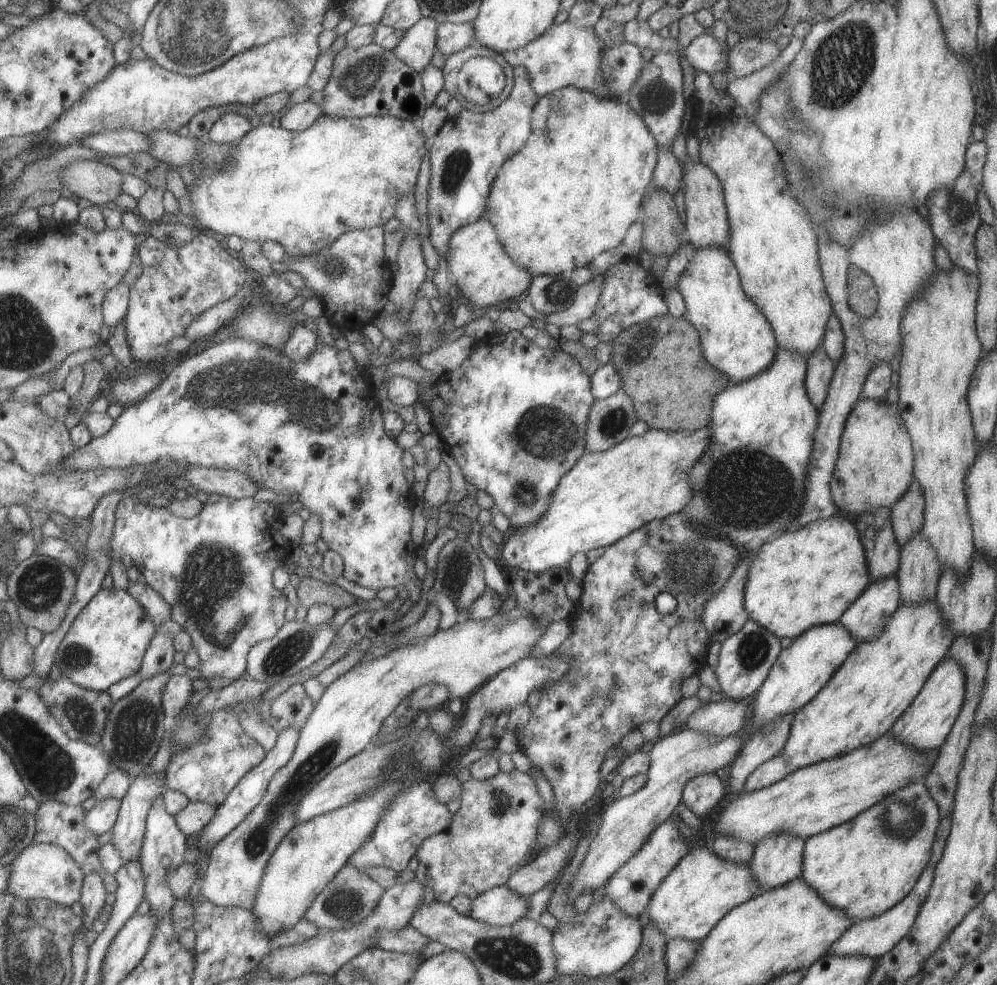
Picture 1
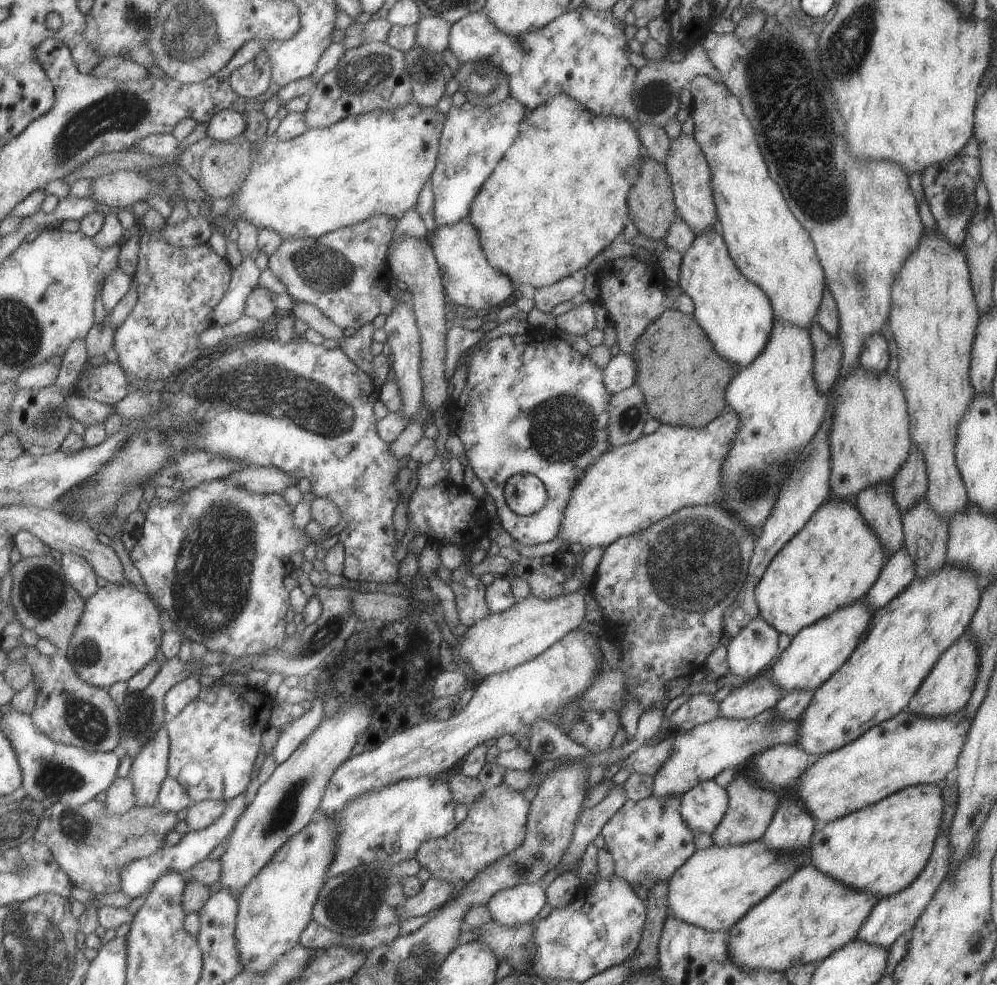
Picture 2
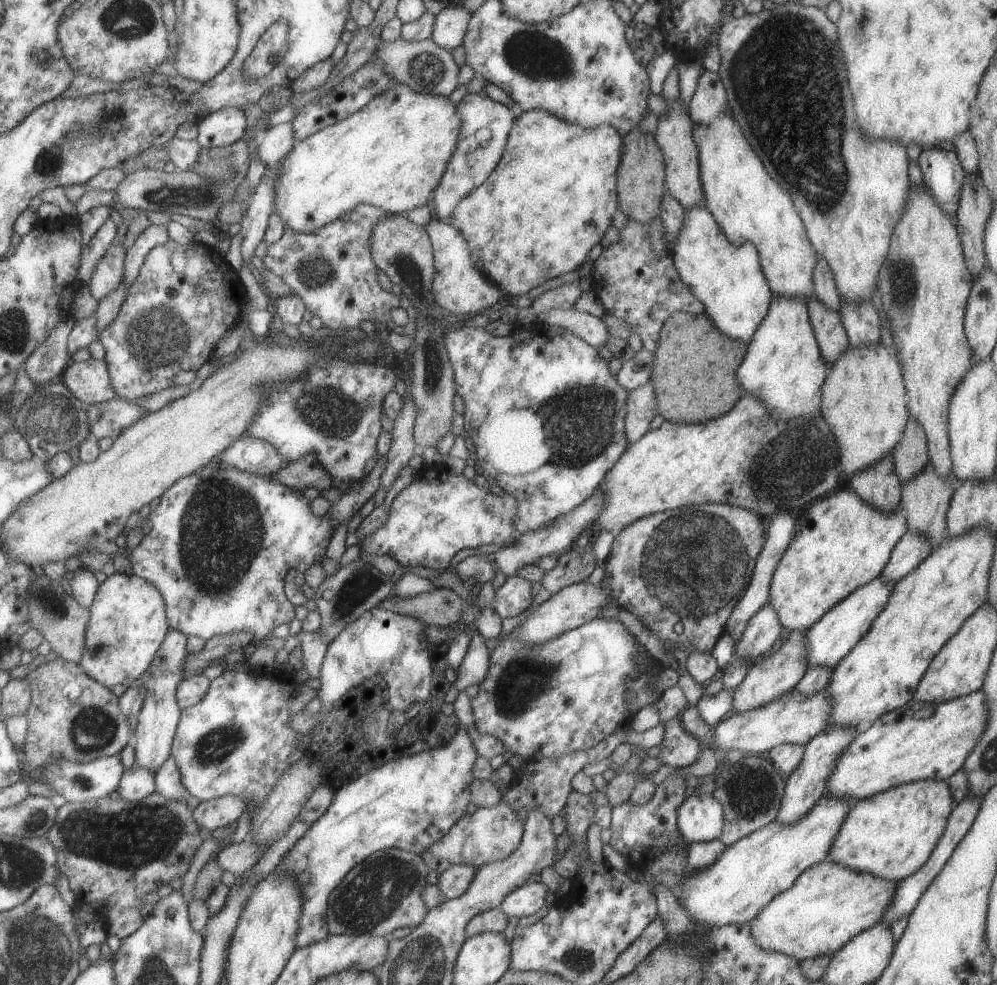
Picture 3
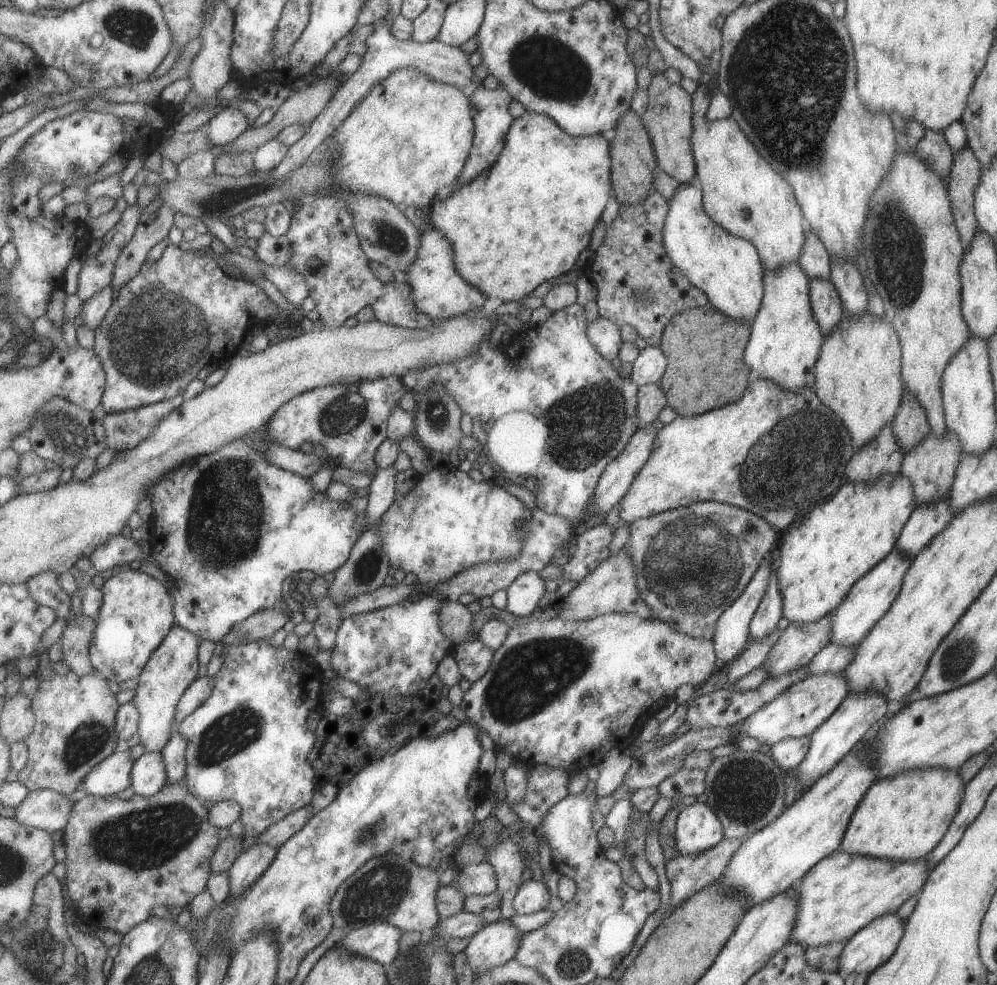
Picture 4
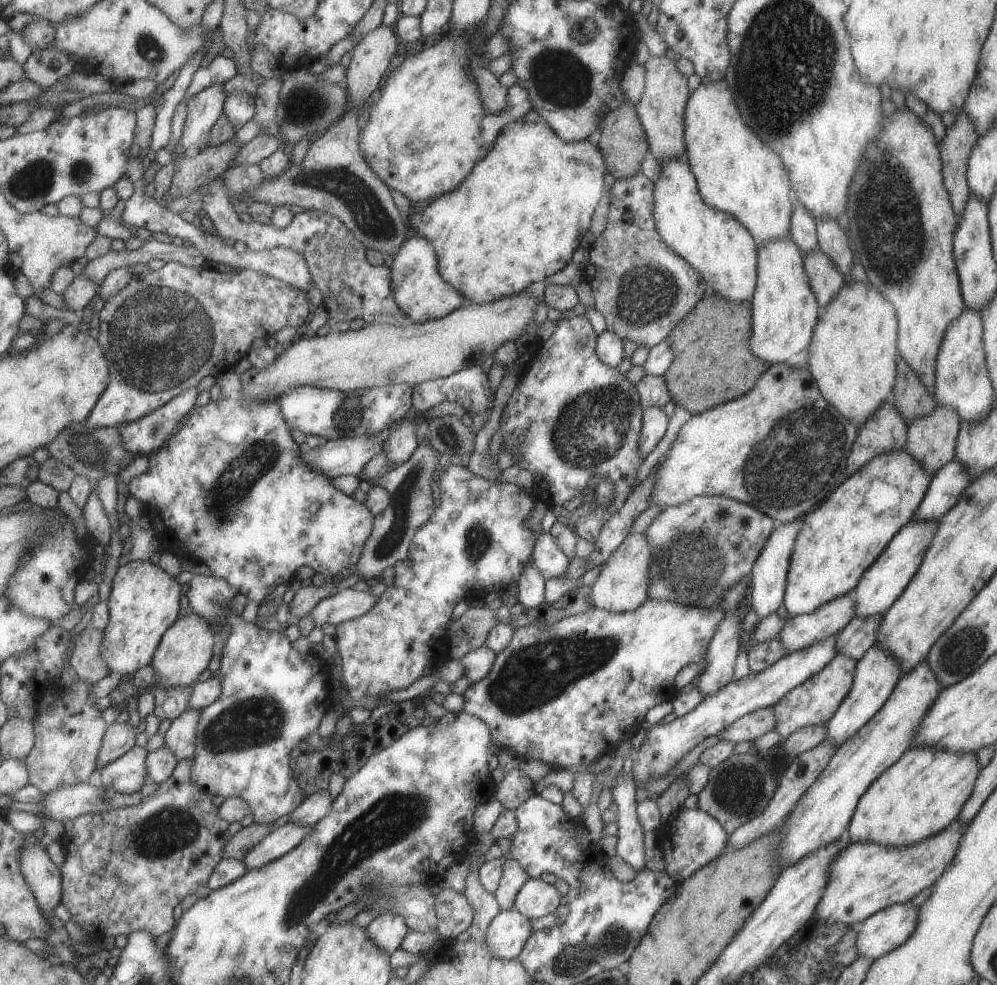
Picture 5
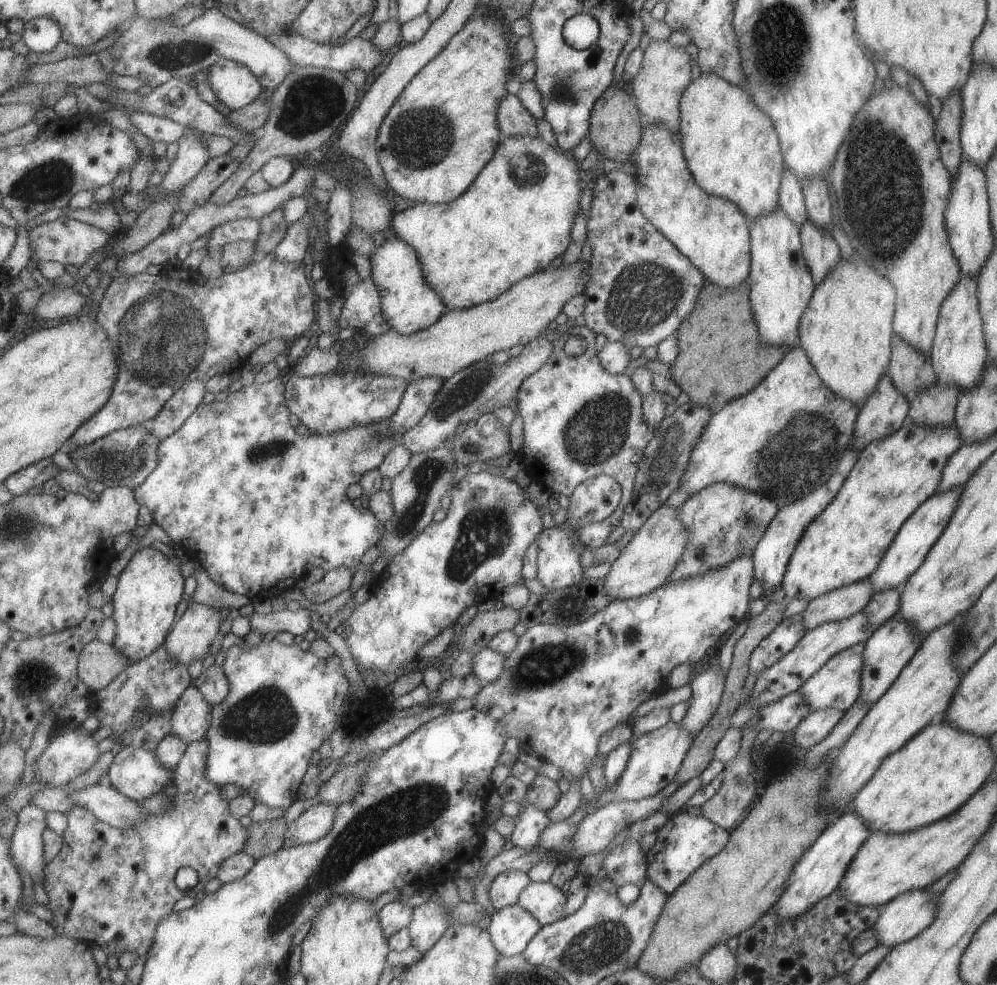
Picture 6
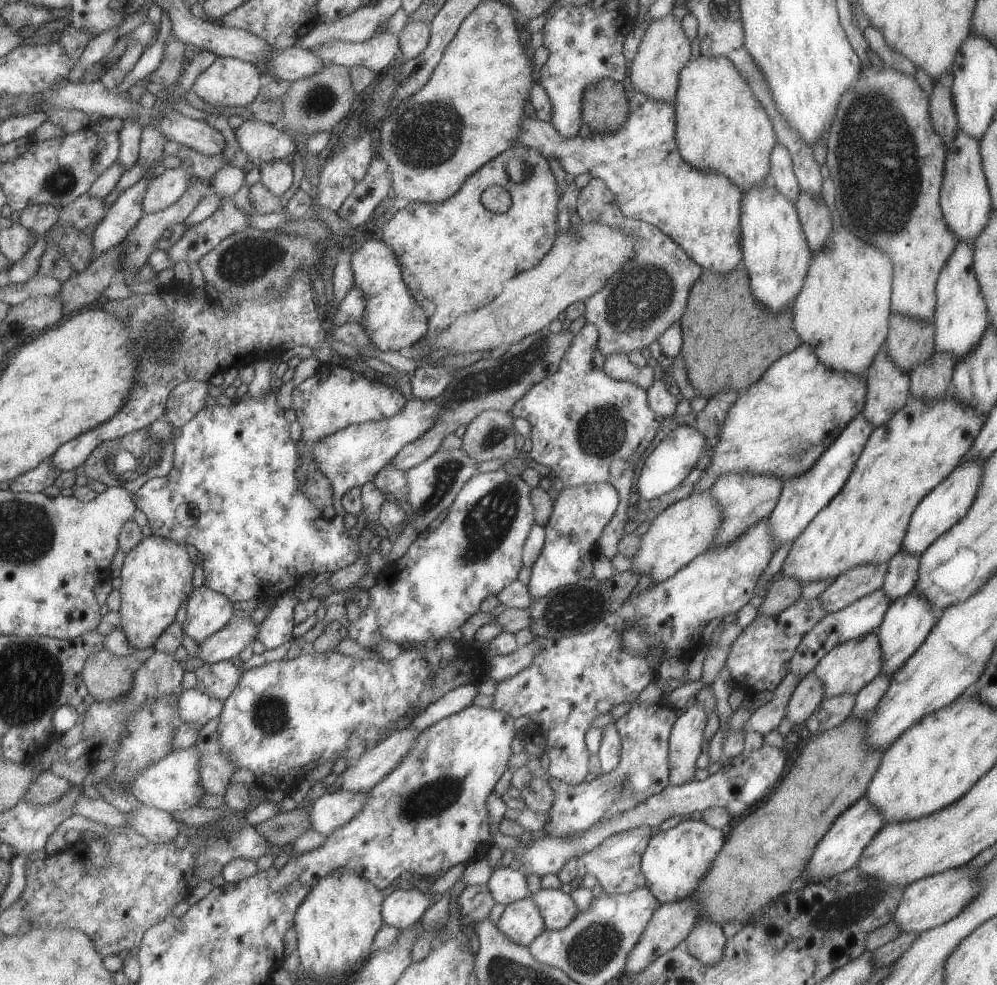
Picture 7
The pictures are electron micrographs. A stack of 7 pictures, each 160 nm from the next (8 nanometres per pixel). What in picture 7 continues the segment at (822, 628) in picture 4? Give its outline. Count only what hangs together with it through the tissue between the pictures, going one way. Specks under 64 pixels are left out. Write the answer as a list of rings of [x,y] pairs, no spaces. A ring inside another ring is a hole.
[[[886,563],[864,564],[844,570],[817,598],[828,613],[841,610],[881,588],[887,567]]]

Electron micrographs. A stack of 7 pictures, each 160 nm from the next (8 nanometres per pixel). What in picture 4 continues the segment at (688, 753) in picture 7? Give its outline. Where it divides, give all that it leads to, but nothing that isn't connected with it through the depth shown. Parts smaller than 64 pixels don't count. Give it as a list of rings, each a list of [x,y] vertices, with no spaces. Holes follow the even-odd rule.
[[[767,557],[757,567],[757,570],[749,578],[744,589],[739,593],[739,596],[718,616],[714,631],[712,634],[712,647],[717,658],[721,658],[723,662],[728,664],[732,661],[743,649],[746,648],[750,641],[750,632],[748,629],[749,621],[759,604],[761,595],[766,587],[766,580],[771,570],[770,559]]]

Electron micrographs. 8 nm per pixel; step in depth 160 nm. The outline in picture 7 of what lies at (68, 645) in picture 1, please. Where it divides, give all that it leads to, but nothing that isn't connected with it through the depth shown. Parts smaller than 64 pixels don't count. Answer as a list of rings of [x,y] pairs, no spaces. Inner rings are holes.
[[[151,535],[144,538],[131,552],[126,553],[121,570],[122,592],[122,628],[127,633],[134,650],[143,650],[156,644],[159,637],[169,628],[177,618],[179,608],[183,602],[189,600],[193,587],[193,574],[195,574],[195,562],[189,556],[189,548],[185,544],[179,544],[176,540],[162,536]]]

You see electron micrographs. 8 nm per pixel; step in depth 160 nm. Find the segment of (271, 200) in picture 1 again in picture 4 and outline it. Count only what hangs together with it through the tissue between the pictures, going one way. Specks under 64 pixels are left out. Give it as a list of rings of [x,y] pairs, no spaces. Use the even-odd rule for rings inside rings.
[[[403,67],[389,73],[383,80],[373,84],[370,91],[360,100],[358,107],[351,111],[351,114],[343,120],[338,126],[338,130],[331,137],[332,141],[338,148],[338,152],[334,153],[334,162],[330,173],[332,179],[336,182],[334,187],[340,189],[349,189],[350,191],[359,191],[366,195],[379,195],[393,202],[397,206],[415,207],[422,210],[427,210],[433,203],[436,197],[442,195],[445,188],[449,188],[453,181],[461,174],[465,161],[469,156],[469,149],[471,148],[474,135],[474,122],[472,121],[471,103],[461,89],[457,87],[431,80],[422,72],[419,72],[413,67]]]

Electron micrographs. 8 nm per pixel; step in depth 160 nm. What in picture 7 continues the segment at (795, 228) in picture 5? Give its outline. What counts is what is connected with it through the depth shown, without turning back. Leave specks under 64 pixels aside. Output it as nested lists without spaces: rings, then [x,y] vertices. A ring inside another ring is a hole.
[[[775,145],[769,153],[768,178],[770,183],[792,203],[800,190],[795,178],[789,152],[784,146]]]

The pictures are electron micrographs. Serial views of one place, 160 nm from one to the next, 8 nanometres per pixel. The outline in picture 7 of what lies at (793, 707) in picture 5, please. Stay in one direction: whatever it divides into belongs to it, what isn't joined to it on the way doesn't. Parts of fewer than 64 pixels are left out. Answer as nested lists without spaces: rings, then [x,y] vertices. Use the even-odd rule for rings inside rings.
[[[877,632],[865,633],[854,639],[837,644],[829,649],[814,666],[816,675],[824,684],[824,697],[832,697],[843,693],[855,695],[874,676],[882,672],[882,652]]]

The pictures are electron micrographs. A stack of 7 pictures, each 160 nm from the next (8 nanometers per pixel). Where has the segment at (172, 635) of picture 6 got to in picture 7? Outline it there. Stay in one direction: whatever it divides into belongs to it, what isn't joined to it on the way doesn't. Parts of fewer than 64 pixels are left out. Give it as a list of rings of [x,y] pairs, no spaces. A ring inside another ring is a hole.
[[[205,584],[195,587],[187,601],[186,634],[197,643],[215,634],[235,617],[235,604],[225,594],[211,590]]]

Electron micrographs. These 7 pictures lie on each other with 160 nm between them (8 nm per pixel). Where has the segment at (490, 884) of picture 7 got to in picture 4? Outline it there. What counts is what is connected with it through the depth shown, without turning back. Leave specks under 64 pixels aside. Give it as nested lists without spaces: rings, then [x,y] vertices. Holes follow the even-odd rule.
[[[493,816],[485,817],[480,822],[483,827],[481,842],[486,846],[486,862],[491,864],[496,874],[496,892],[500,900],[500,916],[511,919],[516,914],[512,900],[521,884],[521,872],[524,864],[517,853],[516,844],[509,837],[500,843],[496,840],[501,824]],[[500,825],[500,827],[496,827]]]

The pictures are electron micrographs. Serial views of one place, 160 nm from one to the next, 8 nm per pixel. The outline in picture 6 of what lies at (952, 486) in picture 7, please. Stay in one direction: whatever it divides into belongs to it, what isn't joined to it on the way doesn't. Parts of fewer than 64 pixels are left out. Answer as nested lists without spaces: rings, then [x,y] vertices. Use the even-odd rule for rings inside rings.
[[[957,485],[946,491],[939,491],[936,495],[926,498],[905,520],[897,531],[895,538],[887,547],[885,554],[881,557],[877,568],[868,576],[875,593],[886,588],[899,588],[907,580],[907,577],[915,572],[915,569],[925,558],[927,551],[935,544],[938,536],[941,536],[947,526],[953,511],[960,501],[963,486]]]

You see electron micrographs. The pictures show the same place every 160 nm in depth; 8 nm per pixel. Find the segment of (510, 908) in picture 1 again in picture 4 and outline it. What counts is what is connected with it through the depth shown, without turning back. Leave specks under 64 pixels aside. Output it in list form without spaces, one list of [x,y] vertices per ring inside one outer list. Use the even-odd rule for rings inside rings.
[[[528,879],[519,885],[516,890],[512,905],[517,915],[528,915],[547,909],[549,892],[544,881]]]

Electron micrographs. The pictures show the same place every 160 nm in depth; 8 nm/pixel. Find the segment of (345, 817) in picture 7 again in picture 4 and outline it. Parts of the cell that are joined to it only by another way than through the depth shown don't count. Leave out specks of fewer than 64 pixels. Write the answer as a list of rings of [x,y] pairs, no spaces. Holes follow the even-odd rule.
[[[254,842],[243,851],[230,870],[231,897],[245,892],[271,864],[278,847]]]

